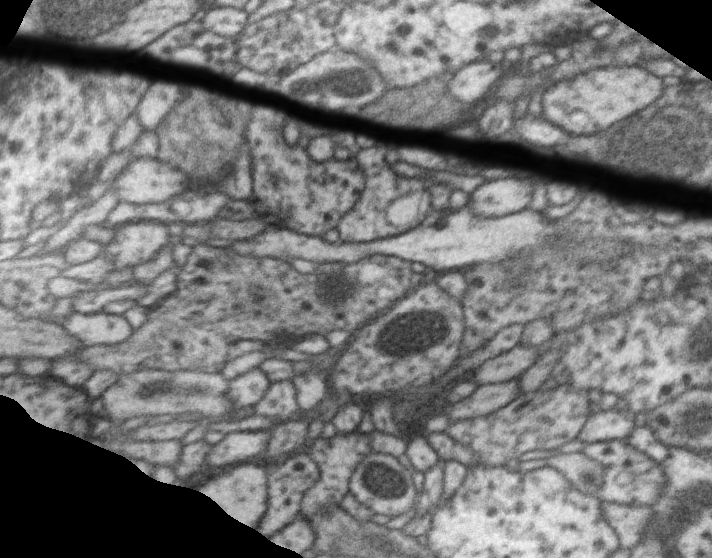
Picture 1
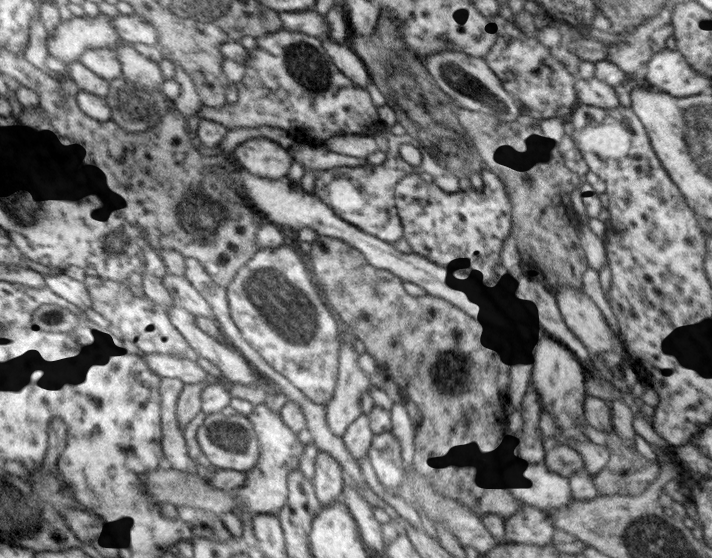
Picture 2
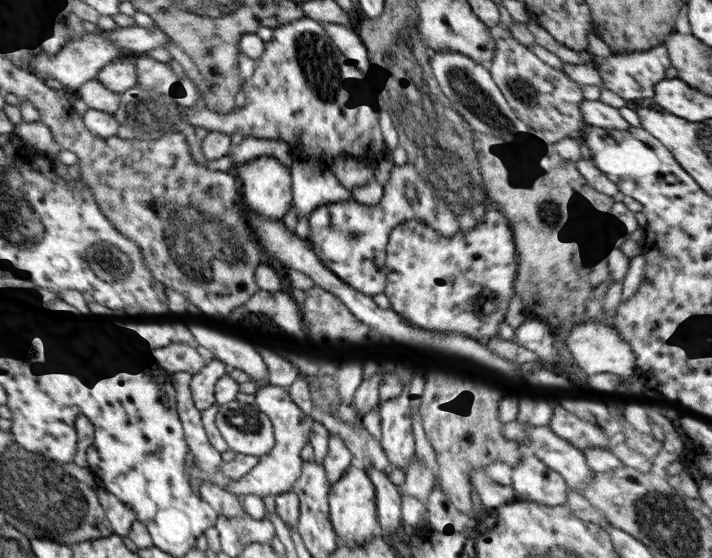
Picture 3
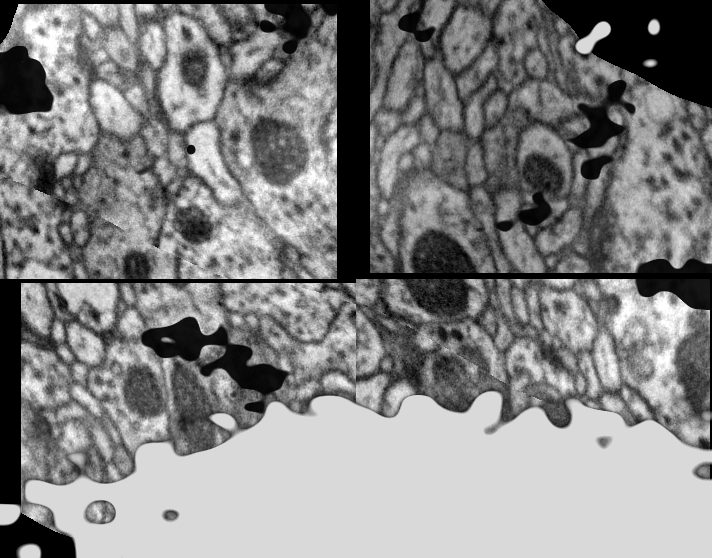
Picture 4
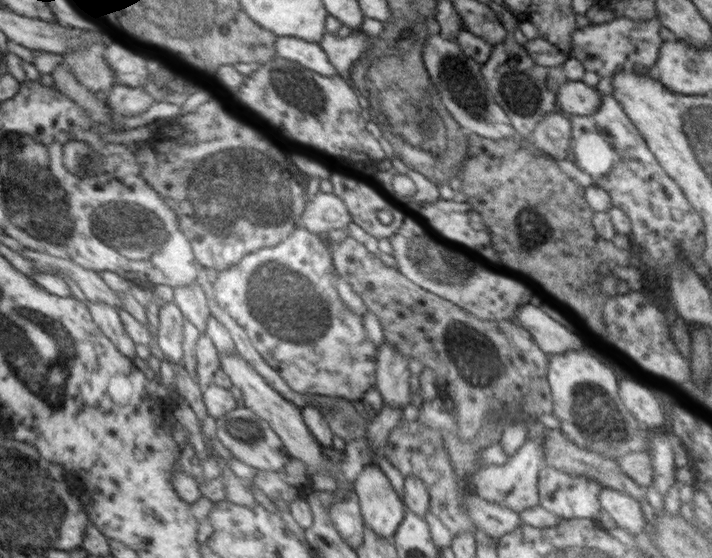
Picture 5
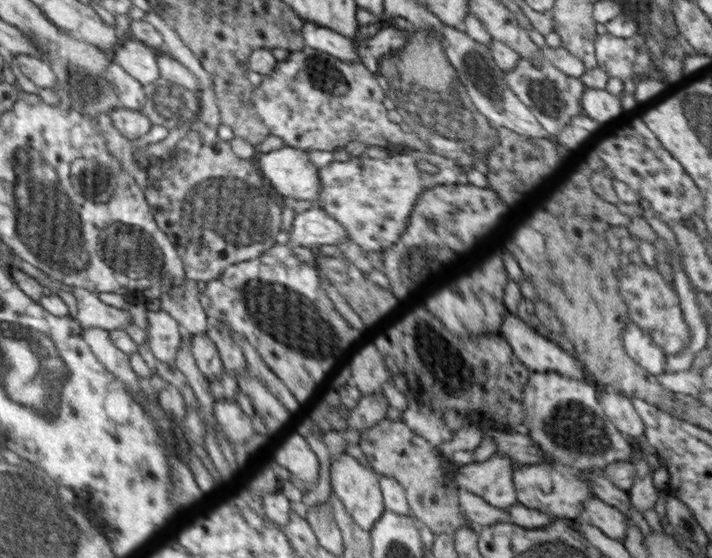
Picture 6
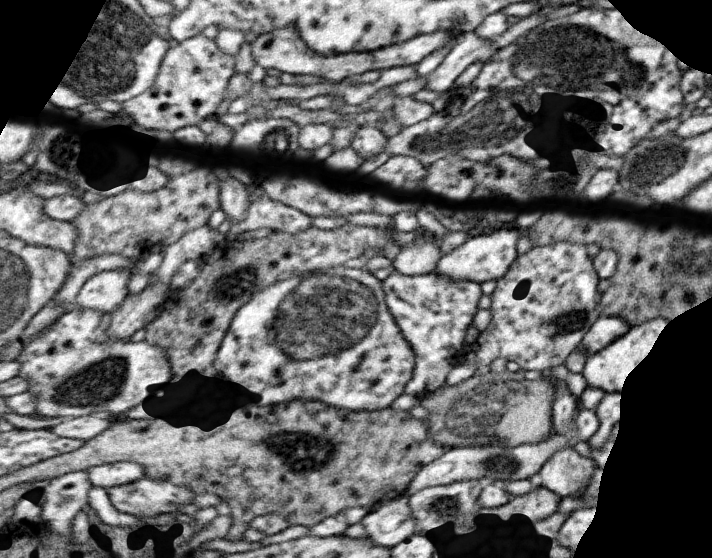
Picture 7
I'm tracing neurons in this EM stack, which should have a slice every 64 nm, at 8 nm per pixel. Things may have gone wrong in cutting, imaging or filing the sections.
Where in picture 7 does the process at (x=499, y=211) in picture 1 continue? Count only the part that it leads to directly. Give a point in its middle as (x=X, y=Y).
(x=486, y=258)

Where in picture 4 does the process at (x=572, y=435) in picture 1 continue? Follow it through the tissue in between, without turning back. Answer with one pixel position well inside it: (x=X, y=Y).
(x=565, y=314)

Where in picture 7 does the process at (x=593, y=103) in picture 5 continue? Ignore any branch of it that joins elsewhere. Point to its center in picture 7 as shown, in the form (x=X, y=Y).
(x=412, y=553)

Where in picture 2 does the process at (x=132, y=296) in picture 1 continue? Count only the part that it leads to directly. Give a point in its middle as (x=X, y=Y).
(x=559, y=458)

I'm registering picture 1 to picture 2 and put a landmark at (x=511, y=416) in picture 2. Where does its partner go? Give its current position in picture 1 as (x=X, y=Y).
(x=153, y=297)

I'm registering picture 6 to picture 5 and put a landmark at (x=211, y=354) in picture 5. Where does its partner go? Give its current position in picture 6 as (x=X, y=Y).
(x=212, y=360)

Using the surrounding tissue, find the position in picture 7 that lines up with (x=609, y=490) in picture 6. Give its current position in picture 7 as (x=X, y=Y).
(x=26, y=383)

